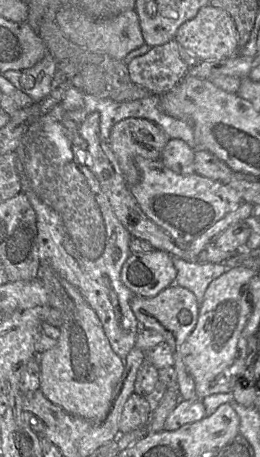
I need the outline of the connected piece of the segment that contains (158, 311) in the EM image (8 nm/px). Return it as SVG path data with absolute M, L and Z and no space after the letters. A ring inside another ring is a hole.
M177 284L168 286L155 297L144 298L134 295L130 301L130 307L139 321L140 326L156 330L170 346L174 358L173 367L176 371L178 392L182 400L198 399L194 380L183 362L181 347L197 323L199 306L194 293Z

